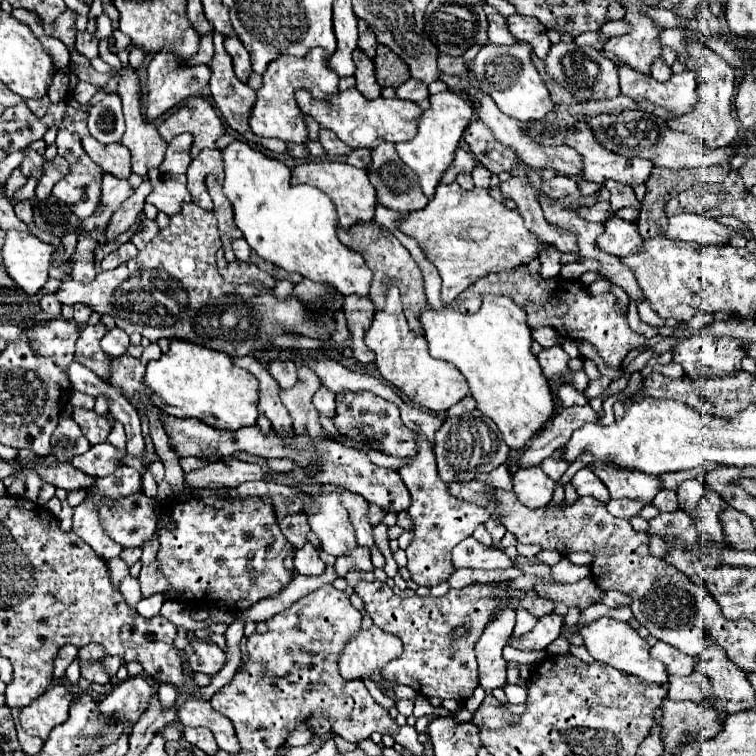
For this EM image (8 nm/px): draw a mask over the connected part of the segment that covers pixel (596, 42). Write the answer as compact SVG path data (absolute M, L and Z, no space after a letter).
M587 32L587 34L581 34L577 40L575 40L579 46L593 46L593 48L597 48L597 50L601 50L603 48L603 40L599 38L599 34L597 32Z

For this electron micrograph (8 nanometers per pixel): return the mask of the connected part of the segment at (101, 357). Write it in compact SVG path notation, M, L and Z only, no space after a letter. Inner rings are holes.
M101 322L95 326L85 326L77 340L77 352L75 352L75 362L85 364L95 374L99 374L99 378L107 378L107 362L111 362L111 358L99 346L105 334L107 328Z

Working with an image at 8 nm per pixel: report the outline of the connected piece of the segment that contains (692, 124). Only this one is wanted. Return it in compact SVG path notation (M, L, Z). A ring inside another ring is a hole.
M695 34L691 38L687 38L687 52L695 58L695 62L699 62L699 82L701 86L697 88L697 104L695 110L683 116L677 116L673 120L669 120L669 126L673 130L685 132L695 136L697 140L703 140L709 148L723 148L729 146L737 140L737 120L733 116L733 96L735 96L735 72L731 66L725 64L723 58L719 58L719 54L715 54L709 48L707 38Z

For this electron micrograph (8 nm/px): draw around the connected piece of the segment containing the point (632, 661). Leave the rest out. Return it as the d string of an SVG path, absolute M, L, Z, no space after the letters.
M595 620L591 624L577 624L577 632L581 634L585 648L589 654L607 666L613 666L625 674L639 676L645 682L655 682L655 684L665 684L667 682L667 672L665 666L659 660L653 660L649 656L649 644L637 634L635 628L629 626L629 622L619 622L619 620Z

